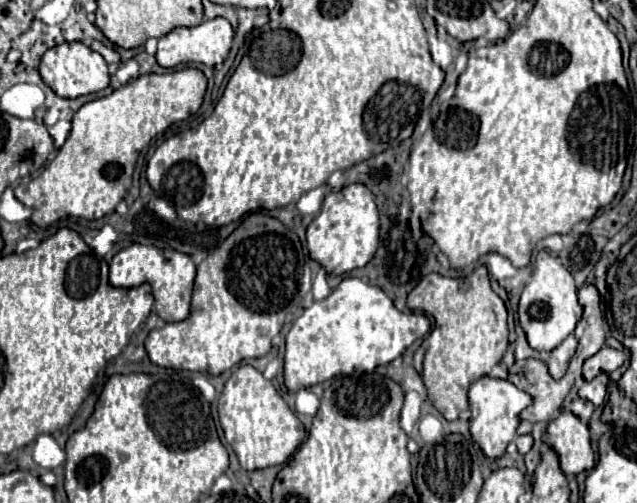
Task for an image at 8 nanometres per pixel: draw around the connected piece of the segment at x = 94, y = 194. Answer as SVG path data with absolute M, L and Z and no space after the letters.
M187 67L163 75L139 75L111 95L85 103L73 115L73 129L45 171L33 179L17 198L31 205L31 221L47 227L63 217L99 219L113 213L131 187L139 151L171 123L197 113L207 89L203 71Z

